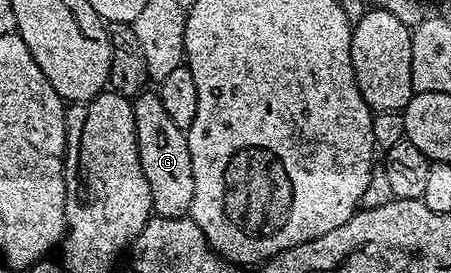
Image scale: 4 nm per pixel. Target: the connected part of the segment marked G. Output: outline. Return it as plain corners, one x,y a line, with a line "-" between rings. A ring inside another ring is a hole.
159,92
137,93
132,101
136,146
142,175
150,183
152,212
158,217
187,217
192,211
194,199
194,167
190,163
188,134
173,123
166,107
162,107

